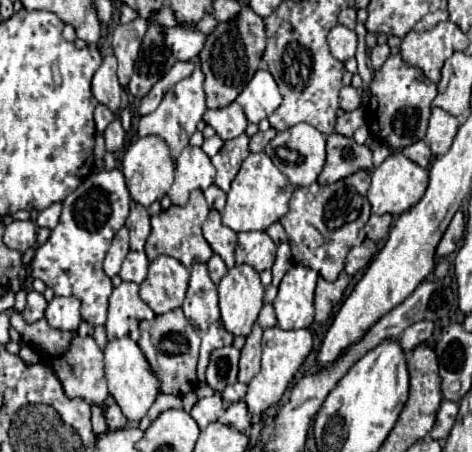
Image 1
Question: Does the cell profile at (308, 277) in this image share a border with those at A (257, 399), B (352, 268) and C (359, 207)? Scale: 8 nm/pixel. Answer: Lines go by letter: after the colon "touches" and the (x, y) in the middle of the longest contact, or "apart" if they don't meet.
A: touches (291, 329)
B: apart
C: touches (308, 266)

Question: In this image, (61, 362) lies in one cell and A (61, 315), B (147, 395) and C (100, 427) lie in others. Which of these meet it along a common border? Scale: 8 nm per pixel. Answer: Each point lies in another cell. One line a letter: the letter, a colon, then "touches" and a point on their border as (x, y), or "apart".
A: touches (58, 328)
B: touches (103, 372)
C: touches (98, 407)

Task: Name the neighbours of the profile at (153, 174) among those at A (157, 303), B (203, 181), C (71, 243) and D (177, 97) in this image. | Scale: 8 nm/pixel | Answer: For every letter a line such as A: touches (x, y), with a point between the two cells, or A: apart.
A: apart
B: touches (173, 179)
C: touches (125, 183)
D: touches (163, 140)

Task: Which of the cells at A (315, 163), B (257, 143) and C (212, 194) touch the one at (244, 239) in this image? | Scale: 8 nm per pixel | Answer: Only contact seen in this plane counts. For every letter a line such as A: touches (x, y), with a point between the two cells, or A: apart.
A: apart
B: apart
C: apart

